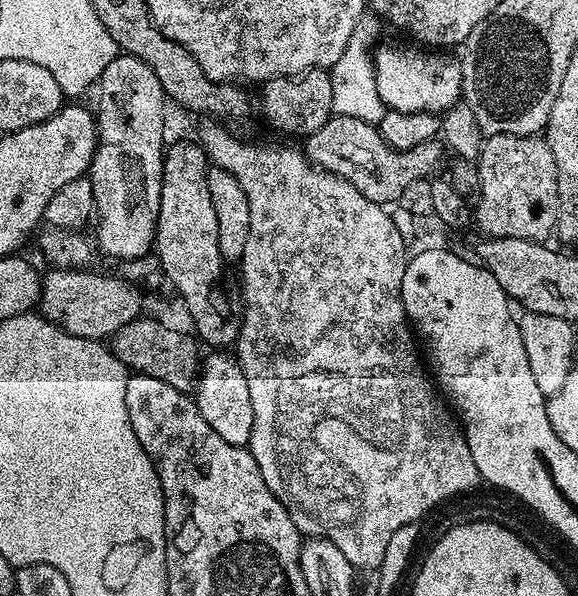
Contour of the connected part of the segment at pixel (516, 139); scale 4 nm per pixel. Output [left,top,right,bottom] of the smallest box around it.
[473,134,559,241]

